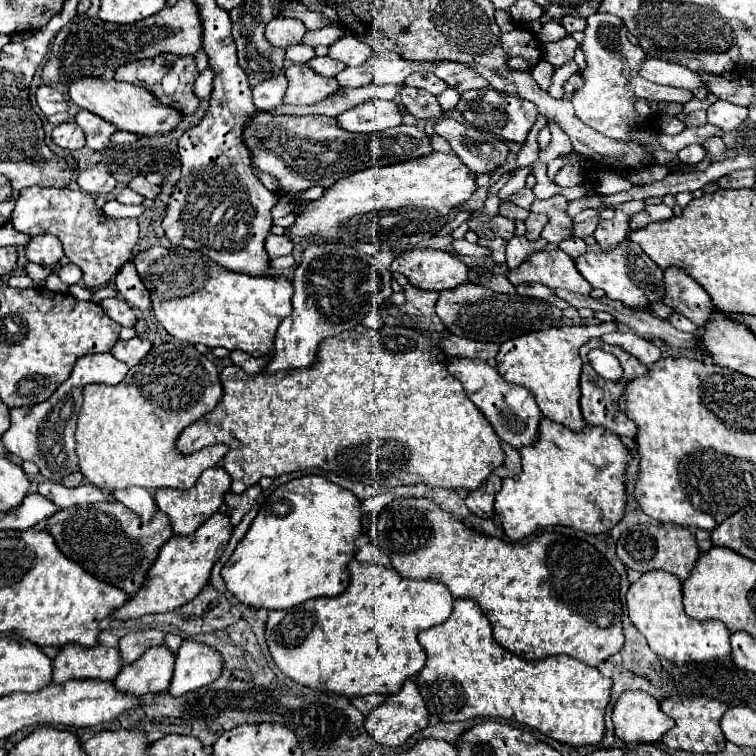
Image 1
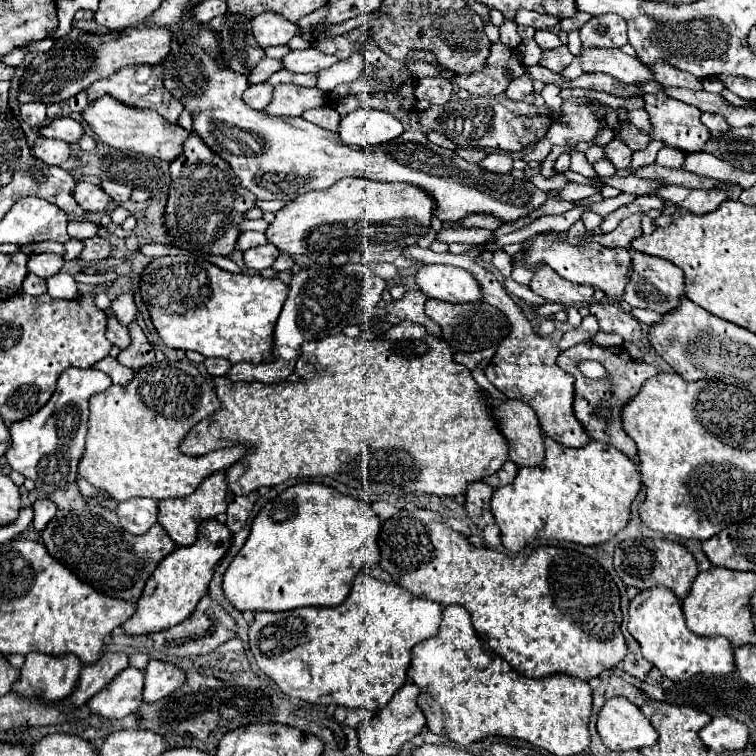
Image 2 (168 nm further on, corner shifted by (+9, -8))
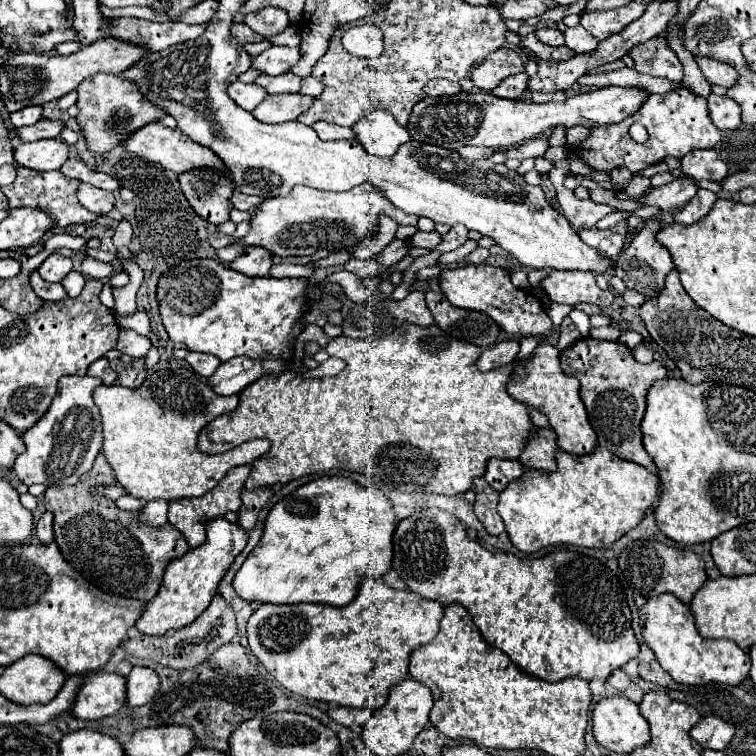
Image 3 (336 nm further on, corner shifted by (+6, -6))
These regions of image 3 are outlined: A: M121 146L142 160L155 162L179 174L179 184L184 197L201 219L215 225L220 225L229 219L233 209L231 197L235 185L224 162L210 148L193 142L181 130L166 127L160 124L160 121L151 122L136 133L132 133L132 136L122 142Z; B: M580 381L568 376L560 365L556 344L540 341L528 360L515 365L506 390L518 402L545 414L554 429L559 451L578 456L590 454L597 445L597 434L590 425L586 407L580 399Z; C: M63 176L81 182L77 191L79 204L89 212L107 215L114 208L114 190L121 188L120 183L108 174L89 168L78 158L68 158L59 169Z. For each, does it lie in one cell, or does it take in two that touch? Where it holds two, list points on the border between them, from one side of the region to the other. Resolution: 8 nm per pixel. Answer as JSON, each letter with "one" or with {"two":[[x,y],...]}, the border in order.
{"A":{"two":[[179,174],[190,169],[211,168],[222,174],[229,175]]},"B":"one","C":{"two":[[81,183],[91,183],[108,189],[111,192]]}}

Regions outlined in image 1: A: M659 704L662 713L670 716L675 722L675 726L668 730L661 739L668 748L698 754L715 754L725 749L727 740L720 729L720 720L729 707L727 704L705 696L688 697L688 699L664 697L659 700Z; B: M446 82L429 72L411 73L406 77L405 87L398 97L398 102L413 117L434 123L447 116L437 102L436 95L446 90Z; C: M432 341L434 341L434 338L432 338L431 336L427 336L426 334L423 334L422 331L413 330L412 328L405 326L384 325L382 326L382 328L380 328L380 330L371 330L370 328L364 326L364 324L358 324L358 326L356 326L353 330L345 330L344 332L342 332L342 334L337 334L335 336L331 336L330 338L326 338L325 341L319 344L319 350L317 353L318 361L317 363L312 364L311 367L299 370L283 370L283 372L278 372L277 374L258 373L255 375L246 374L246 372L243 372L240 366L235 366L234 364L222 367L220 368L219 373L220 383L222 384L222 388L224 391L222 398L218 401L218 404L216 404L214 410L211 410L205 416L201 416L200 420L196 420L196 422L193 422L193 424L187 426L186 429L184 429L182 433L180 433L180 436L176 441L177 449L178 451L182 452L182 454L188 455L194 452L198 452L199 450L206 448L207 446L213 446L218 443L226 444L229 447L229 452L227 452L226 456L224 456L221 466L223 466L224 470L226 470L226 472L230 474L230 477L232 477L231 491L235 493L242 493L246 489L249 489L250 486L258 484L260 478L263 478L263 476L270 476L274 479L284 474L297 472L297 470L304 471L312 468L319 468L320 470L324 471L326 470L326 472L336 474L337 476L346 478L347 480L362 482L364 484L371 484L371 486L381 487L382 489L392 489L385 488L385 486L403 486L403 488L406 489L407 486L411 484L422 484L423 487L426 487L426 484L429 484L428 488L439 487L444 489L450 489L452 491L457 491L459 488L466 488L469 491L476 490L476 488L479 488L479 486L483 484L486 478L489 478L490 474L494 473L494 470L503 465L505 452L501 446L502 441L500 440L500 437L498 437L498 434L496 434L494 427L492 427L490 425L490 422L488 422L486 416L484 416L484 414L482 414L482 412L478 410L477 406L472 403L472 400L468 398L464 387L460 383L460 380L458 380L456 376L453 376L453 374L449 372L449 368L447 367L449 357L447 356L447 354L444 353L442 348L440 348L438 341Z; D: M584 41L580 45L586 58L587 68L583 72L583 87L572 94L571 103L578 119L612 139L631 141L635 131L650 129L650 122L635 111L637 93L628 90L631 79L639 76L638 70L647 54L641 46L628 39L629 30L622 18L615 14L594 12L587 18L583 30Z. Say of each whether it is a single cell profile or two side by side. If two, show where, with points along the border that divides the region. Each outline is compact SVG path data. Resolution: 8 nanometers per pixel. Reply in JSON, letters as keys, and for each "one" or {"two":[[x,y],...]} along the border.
{"A":"one","B":{"two":[[405,86],[409,85],[425,89],[435,96]]},"C":"one","D":"one"}

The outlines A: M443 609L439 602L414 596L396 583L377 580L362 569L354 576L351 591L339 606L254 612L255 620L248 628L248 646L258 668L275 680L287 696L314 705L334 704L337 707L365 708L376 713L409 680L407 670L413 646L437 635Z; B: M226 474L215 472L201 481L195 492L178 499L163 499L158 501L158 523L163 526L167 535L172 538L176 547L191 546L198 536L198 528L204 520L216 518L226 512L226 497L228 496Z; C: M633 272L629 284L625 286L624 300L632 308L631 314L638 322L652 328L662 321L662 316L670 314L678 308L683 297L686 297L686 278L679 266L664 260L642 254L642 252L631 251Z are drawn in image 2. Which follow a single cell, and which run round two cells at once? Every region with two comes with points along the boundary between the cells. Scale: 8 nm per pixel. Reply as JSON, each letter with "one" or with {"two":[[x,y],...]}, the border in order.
{"A":"one","B":"one","C":{"two":[[633,307],[652,309],[661,317]]}}

